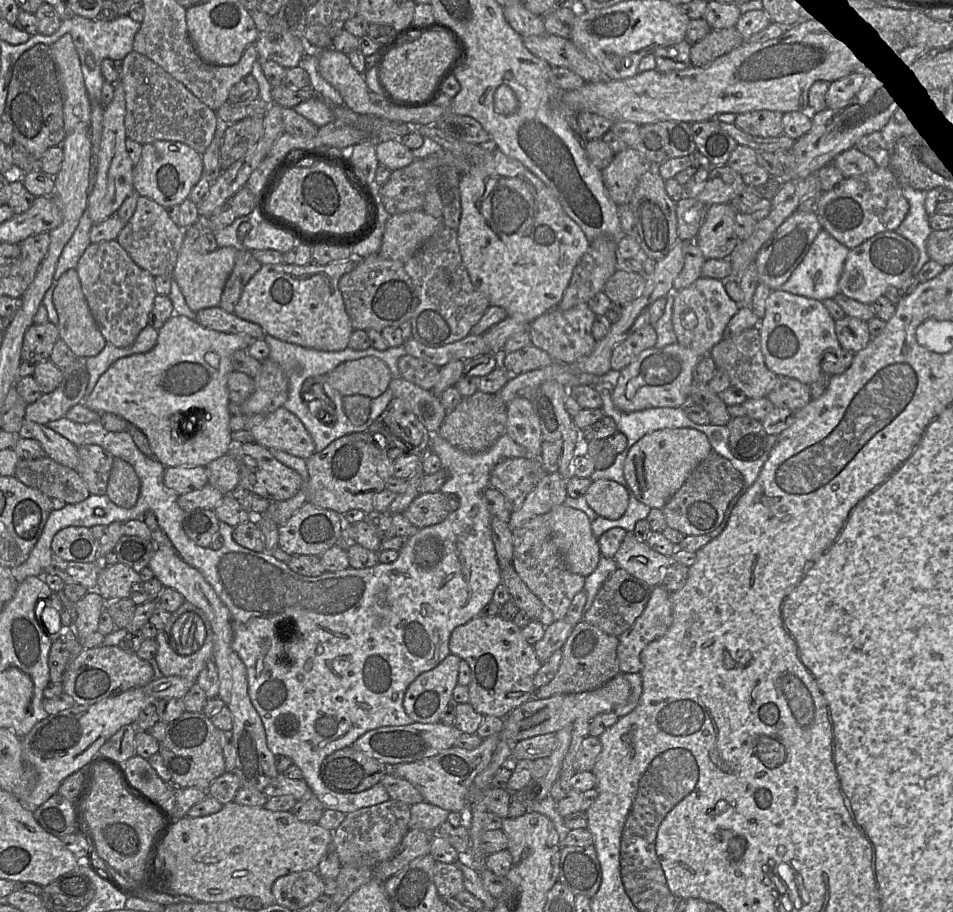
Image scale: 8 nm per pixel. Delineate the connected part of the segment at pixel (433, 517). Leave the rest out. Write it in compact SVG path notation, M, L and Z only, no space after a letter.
M437 491L419 494L401 514L421 529L443 522L450 512L446 495Z

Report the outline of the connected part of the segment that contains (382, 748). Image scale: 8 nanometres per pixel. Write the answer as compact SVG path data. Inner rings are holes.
M413 722L404 726L384 726L370 730L360 736L352 746L386 765L396 765L430 758L446 749L455 747L456 740L462 734L464 733L454 725L444 725L441 722Z

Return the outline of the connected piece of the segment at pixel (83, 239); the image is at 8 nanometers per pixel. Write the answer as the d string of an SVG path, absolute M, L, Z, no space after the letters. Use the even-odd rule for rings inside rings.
M86 209L80 218L79 224L72 237L65 245L59 257L53 276L53 279L56 281L56 285L64 272L69 269L76 269L79 259L91 244L89 234L93 225L94 224L90 219L88 209Z

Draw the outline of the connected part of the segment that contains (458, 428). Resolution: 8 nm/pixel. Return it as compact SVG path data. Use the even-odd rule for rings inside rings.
M478 390L469 397L463 397L458 406L447 414L438 433L452 446L467 453L479 453L491 447L507 429L507 404L498 394Z

